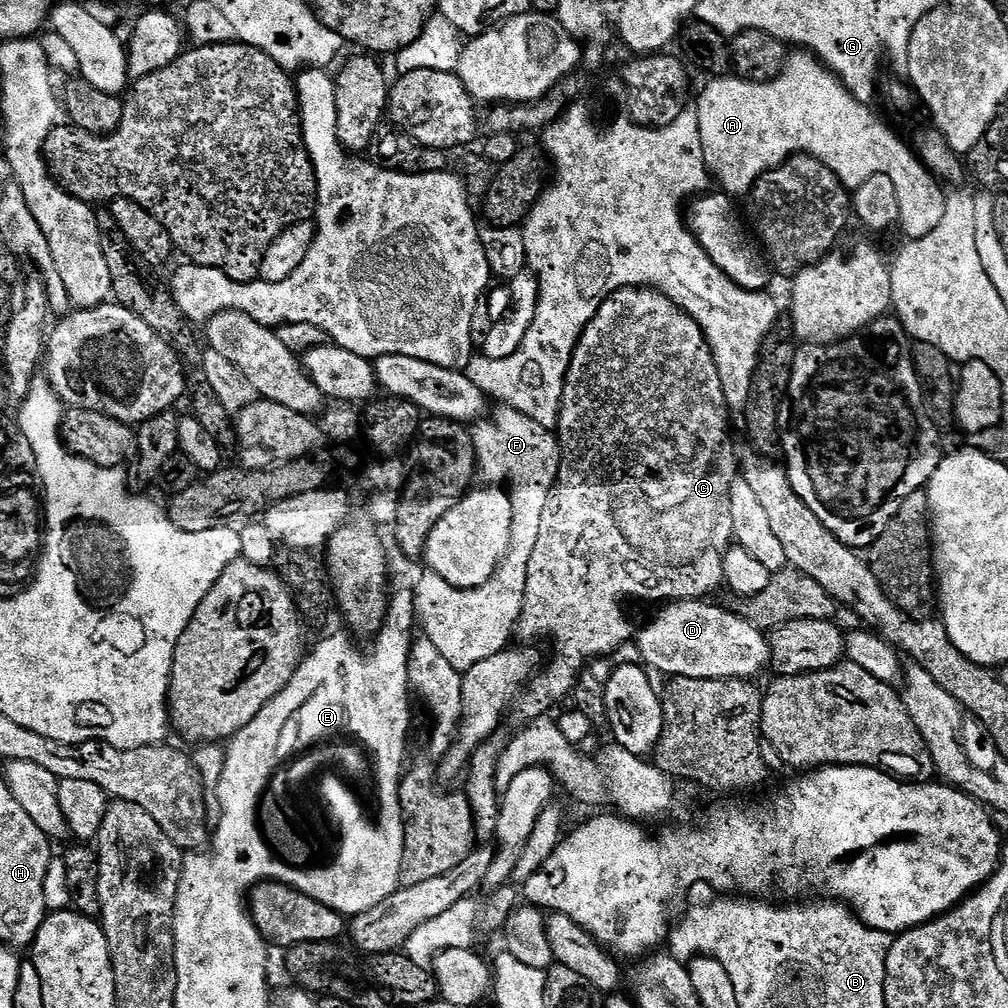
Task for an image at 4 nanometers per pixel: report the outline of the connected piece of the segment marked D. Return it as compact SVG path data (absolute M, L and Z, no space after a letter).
M703 599L678 600L661 607L664 609L641 632L639 629L641 656L639 659L649 669L652 667L665 672L665 677L668 678L673 676L699 680L752 680L756 678L756 675L763 668L767 669L770 664L770 644L765 633L755 628L750 622L746 622L743 616L735 611L727 612L724 608L715 608L712 604L704 603L708 602Z

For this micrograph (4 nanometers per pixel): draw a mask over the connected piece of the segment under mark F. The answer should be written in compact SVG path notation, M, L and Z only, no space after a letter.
M508 405L497 409L492 420L479 421L470 435L479 481L486 486L510 484L511 532L508 550L497 565L496 572L477 588L455 588L429 571L425 571L424 577L414 584L416 618L419 627L424 627L423 635L434 642L439 653L461 674L468 672L470 666L478 666L478 662L486 662L486 658L504 651L509 647L511 640L508 639L513 639L526 590L530 554L534 554L542 513L560 472L559 437L551 429L539 426L538 422Z

